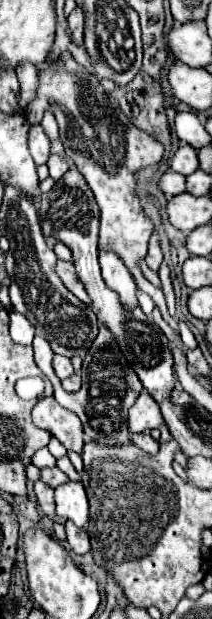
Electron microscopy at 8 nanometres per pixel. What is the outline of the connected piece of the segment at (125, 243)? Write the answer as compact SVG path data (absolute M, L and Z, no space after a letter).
M67 58L63 62L49 62L49 68L41 72L37 98L27 106L25 116L31 124L39 124L45 110L51 110L55 114L65 152L85 176L101 208L99 246L115 250L123 258L137 286L153 298L163 318L173 330L177 330L178 323L168 312L161 288L147 282L137 268L137 260L145 258L147 254L153 224L145 216L135 194L135 170L147 164L157 164L163 156L163 146L149 134L139 132L121 110L115 110L113 104L107 100L107 94L99 88L99 80L95 80L95 76L91 76L73 58Z

